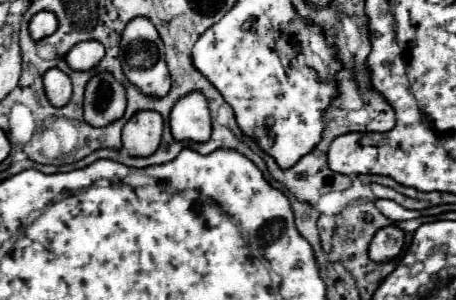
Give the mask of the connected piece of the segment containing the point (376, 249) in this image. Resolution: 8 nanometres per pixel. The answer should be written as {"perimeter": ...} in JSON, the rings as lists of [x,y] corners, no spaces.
{"perimeter":[[[396,225],[382,227],[370,241],[368,257],[374,263],[388,263],[402,251],[402,245],[404,245],[404,233]]]}

